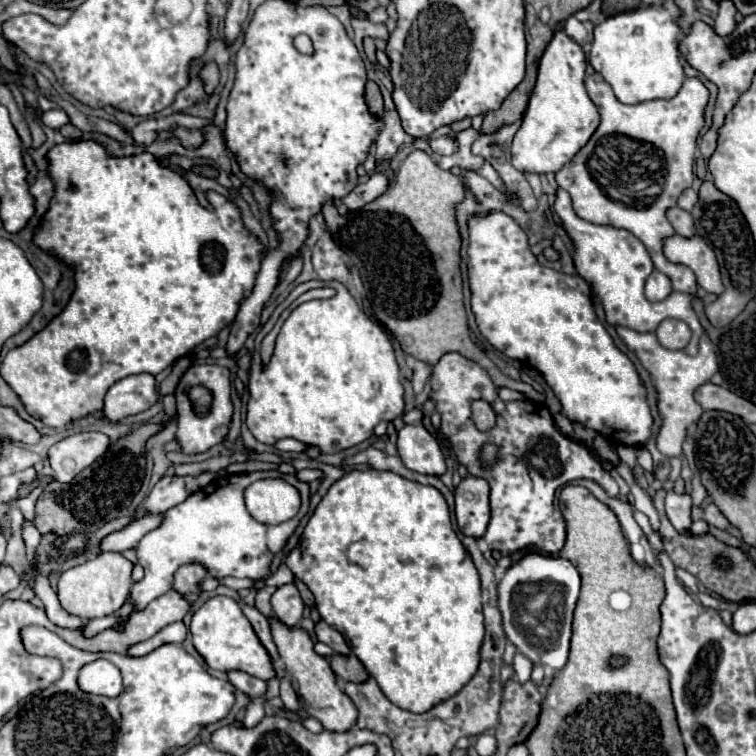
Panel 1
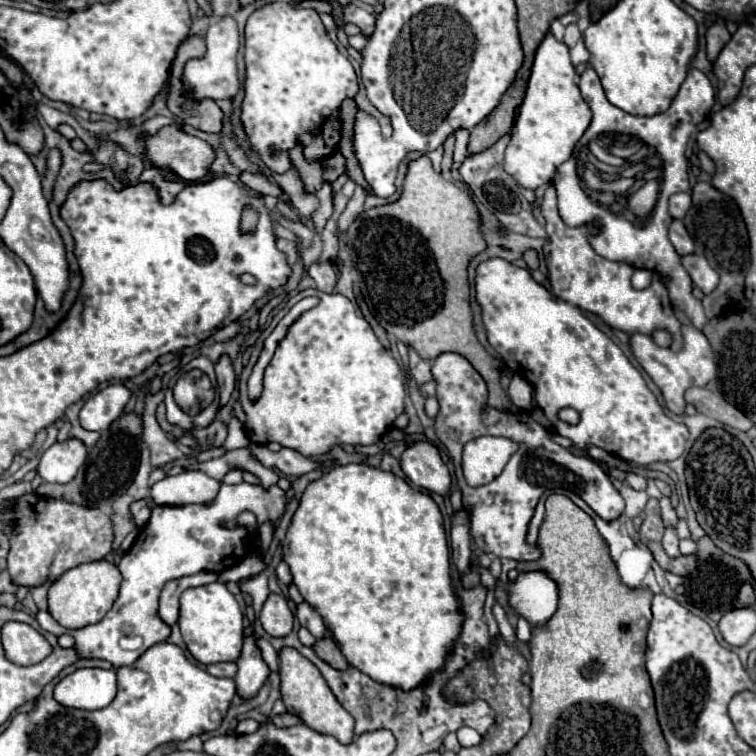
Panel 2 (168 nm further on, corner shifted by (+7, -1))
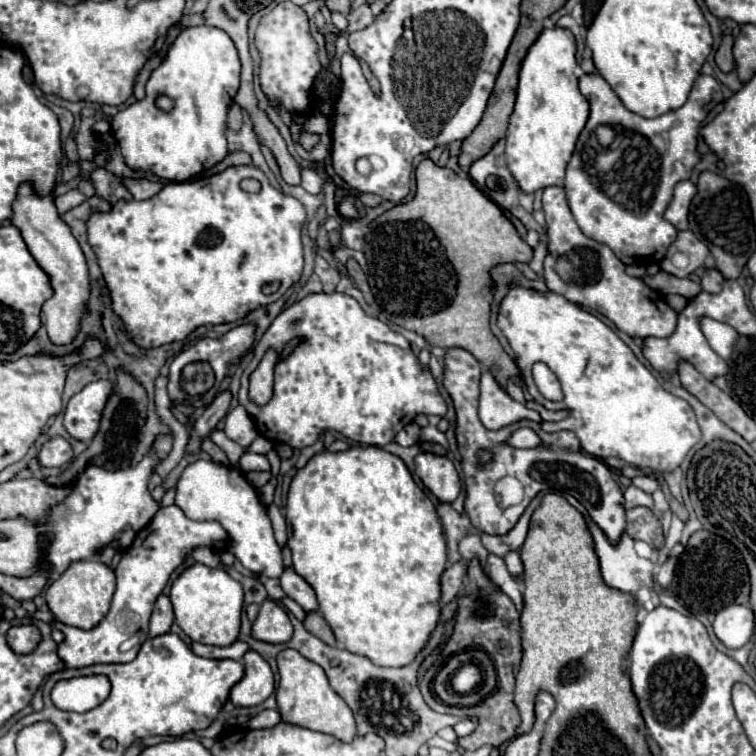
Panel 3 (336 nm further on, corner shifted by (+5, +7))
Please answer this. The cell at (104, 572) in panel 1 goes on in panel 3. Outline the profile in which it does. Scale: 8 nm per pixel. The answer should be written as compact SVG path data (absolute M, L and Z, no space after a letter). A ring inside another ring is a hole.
M98 559L74 561L58 579L52 581L52 585L46 591L46 603L56 621L78 629L92 629L108 613L114 595L114 585L116 585L114 571L100 563Z

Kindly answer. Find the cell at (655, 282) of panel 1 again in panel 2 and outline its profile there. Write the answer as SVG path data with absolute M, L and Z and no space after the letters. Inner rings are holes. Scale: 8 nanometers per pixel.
M636 269L634 277L632 277L632 287L634 289L646 289L652 283L654 275L648 269Z

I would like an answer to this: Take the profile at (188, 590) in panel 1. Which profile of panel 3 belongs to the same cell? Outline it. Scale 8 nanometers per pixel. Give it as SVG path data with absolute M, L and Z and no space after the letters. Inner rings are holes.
M160 595L156 601L156 607L150 617L150 637L158 637L170 631L170 625L174 623L174 611L172 603L166 595Z

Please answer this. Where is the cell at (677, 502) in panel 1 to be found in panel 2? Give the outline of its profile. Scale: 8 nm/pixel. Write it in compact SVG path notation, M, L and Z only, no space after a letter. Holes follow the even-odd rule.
M668 525L666 531L664 531L664 539L662 539L662 547L664 551L670 555L670 557L678 557L680 551L678 551L678 533L676 533L676 527L674 525Z

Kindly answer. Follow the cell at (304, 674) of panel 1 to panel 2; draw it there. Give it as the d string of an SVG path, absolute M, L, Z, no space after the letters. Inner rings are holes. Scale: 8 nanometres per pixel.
M282 647L282 651L278 653L278 661L280 661L280 679L282 679L280 691L288 713L296 713L310 729L318 733L332 735L344 745L350 743L354 739L354 717L336 701L332 689L328 687L316 665L312 665L312 661L308 661L294 647Z

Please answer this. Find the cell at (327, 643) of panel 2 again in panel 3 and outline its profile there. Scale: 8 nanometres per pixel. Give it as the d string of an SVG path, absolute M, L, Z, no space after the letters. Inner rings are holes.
M310 611L310 613L306 613L304 627L306 627L312 635L316 635L318 639L322 639L324 643L328 643L328 645L336 645L336 639L334 639L332 629L326 625L324 617L322 617L318 611Z

